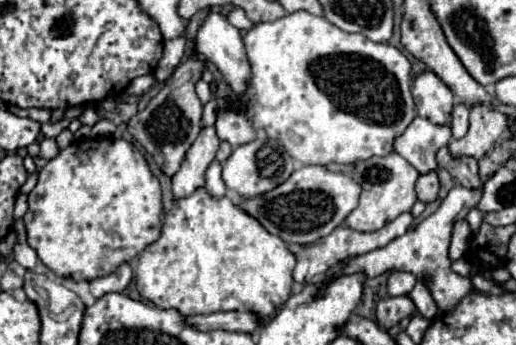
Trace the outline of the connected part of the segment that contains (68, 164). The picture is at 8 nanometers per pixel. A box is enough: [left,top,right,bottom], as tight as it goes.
[23,137,161,279]

